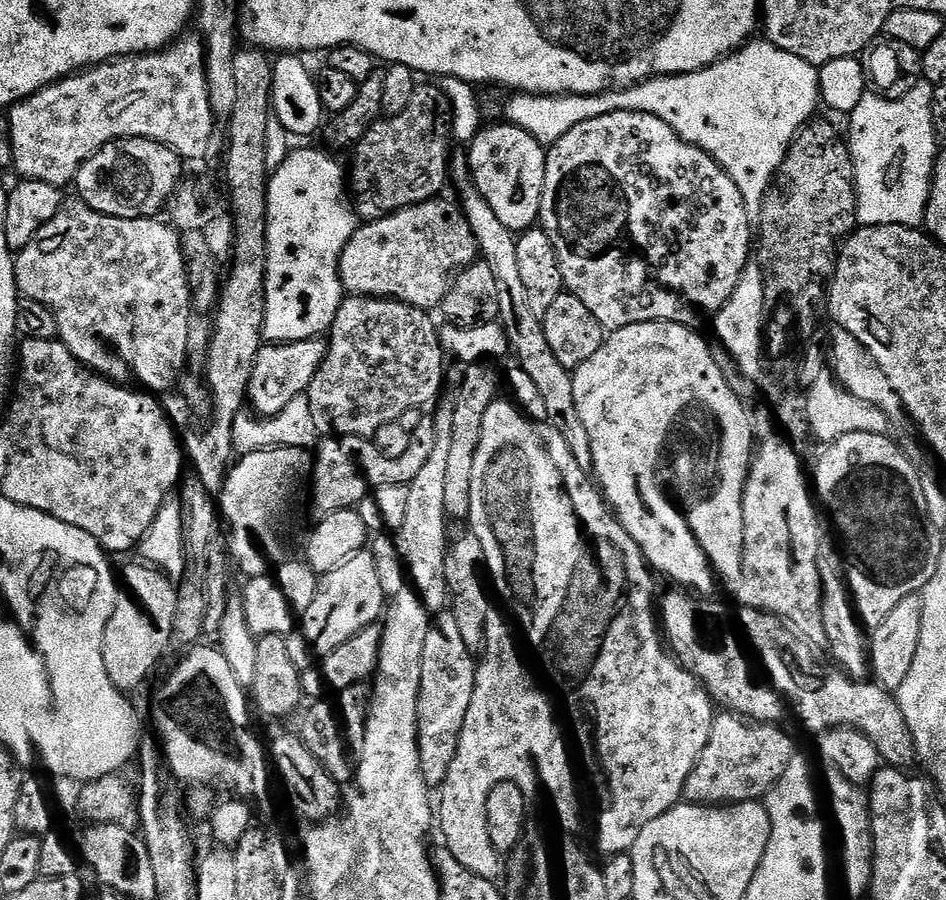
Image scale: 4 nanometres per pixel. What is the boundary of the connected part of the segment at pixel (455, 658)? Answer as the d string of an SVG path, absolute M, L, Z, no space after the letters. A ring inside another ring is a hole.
M455 616L435 617L430 634L426 634L426 650L422 650L422 686L418 698L418 730L420 731L420 770L429 786L444 783L458 750L458 738L466 722L466 710L476 689L477 661L472 661L469 641L458 628Z

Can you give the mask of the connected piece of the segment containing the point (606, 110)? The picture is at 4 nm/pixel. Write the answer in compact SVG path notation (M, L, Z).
M767 38L753 39L737 52L731 52L729 56L723 56L721 60L715 60L713 64L697 72L687 72L681 76L654 76L632 88L604 92L601 96L528 94L516 99L520 100L512 100L508 104L507 123L526 130L526 134L545 146L557 144L563 136L570 134L570 130L574 130L574 126L582 126L582 122L590 118L602 118L602 114L654 114L654 118L662 118L662 122L666 122L666 126L673 128L682 139L710 153L724 167L738 190L742 190L746 206L752 214L759 213L764 207L764 197L773 187L774 177L788 157L788 148L796 141L796 135L804 129L805 124L817 115L816 107L819 109L822 104L817 65L774 46Z

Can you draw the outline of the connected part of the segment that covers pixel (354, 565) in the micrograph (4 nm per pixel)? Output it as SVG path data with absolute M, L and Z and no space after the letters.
M371 551L359 552L351 556L346 563L334 570L323 573L319 577L314 594L314 602L304 611L298 620L298 633L287 637L290 658L294 658L294 666L306 669L312 667L314 661L350 642L358 630L377 623L385 615L386 597L382 583L378 578L378 566L374 562Z

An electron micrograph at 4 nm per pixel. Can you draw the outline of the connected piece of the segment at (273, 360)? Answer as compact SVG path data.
M320 336L288 343L265 343L258 350L254 370L250 374L247 403L255 415L263 418L277 416L294 398L307 393L314 374L328 353L328 341Z

